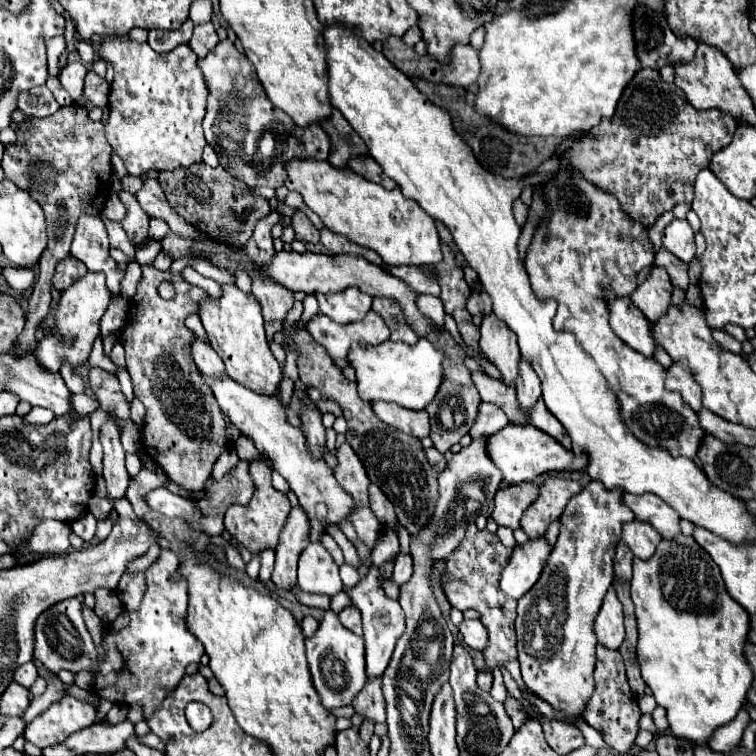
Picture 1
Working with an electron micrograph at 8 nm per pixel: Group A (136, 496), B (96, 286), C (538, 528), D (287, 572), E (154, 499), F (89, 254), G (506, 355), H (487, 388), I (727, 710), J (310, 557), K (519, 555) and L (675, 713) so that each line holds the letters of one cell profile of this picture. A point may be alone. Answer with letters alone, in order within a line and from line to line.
A
B
C
D
E
F
G
H
I L
J
K

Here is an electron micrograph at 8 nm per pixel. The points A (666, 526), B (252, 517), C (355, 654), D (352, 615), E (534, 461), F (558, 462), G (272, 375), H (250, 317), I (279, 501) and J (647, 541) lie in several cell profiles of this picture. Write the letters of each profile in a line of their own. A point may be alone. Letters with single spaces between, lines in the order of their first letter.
A
B I
C
D
E F
G H
J

